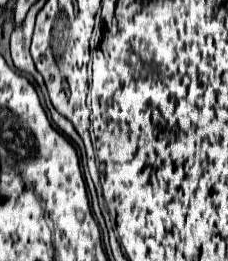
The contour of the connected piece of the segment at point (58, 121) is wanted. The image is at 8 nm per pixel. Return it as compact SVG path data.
M46 101L46 109L50 111L50 117L52 117L52 122L54 126L57 127L62 133L66 133L74 143L82 143L82 139L80 139L80 135L76 133L76 129L72 127L72 123L66 119L66 117L62 117L52 105L50 105L50 101Z

